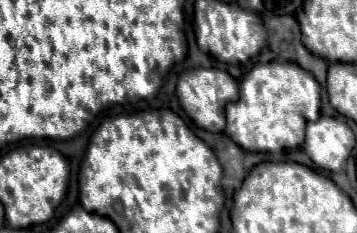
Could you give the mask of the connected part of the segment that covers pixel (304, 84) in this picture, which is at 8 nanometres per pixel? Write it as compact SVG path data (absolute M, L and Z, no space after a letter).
M297 63L255 65L239 81L239 99L227 107L225 133L245 151L295 149L305 139L305 123L319 119L319 83Z

